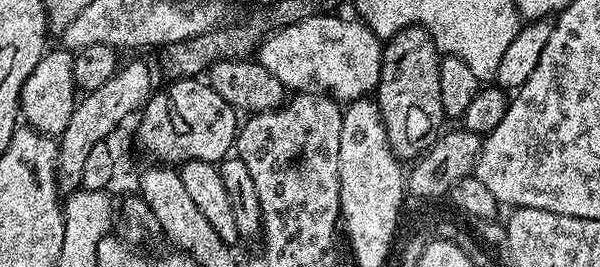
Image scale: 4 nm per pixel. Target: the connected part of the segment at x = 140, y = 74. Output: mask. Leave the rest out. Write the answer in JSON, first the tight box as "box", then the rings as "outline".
{"box":[57,59,154,197],"outline":[[[137,59],[134,63],[122,66],[107,81],[107,85],[99,85],[99,89],[82,94],[71,113],[71,121],[67,121],[67,129],[57,139],[57,189],[62,196],[68,197],[81,187],[83,165],[96,143],[106,142],[109,134],[128,117],[132,111],[140,112],[154,94],[153,71]]]}

